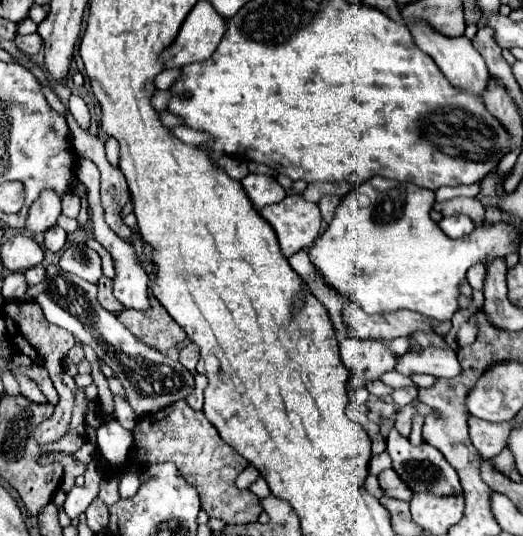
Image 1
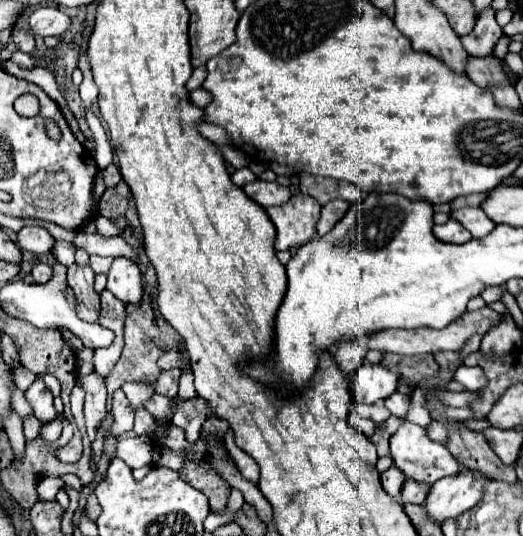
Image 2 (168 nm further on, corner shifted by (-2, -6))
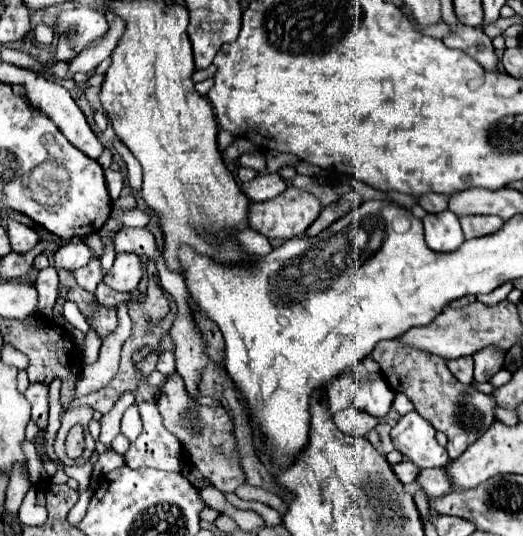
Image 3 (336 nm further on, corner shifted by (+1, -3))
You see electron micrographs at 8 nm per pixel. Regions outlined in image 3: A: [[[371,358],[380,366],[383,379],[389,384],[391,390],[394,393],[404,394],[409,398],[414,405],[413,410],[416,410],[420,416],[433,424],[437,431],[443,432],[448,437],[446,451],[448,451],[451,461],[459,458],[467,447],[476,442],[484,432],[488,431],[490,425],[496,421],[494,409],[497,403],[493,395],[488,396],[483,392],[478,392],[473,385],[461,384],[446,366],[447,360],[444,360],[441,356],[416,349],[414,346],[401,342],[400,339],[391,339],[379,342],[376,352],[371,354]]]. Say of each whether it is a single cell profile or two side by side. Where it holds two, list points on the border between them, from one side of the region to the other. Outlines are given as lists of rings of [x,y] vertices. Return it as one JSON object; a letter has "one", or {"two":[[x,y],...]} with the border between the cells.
{"A":"one"}

